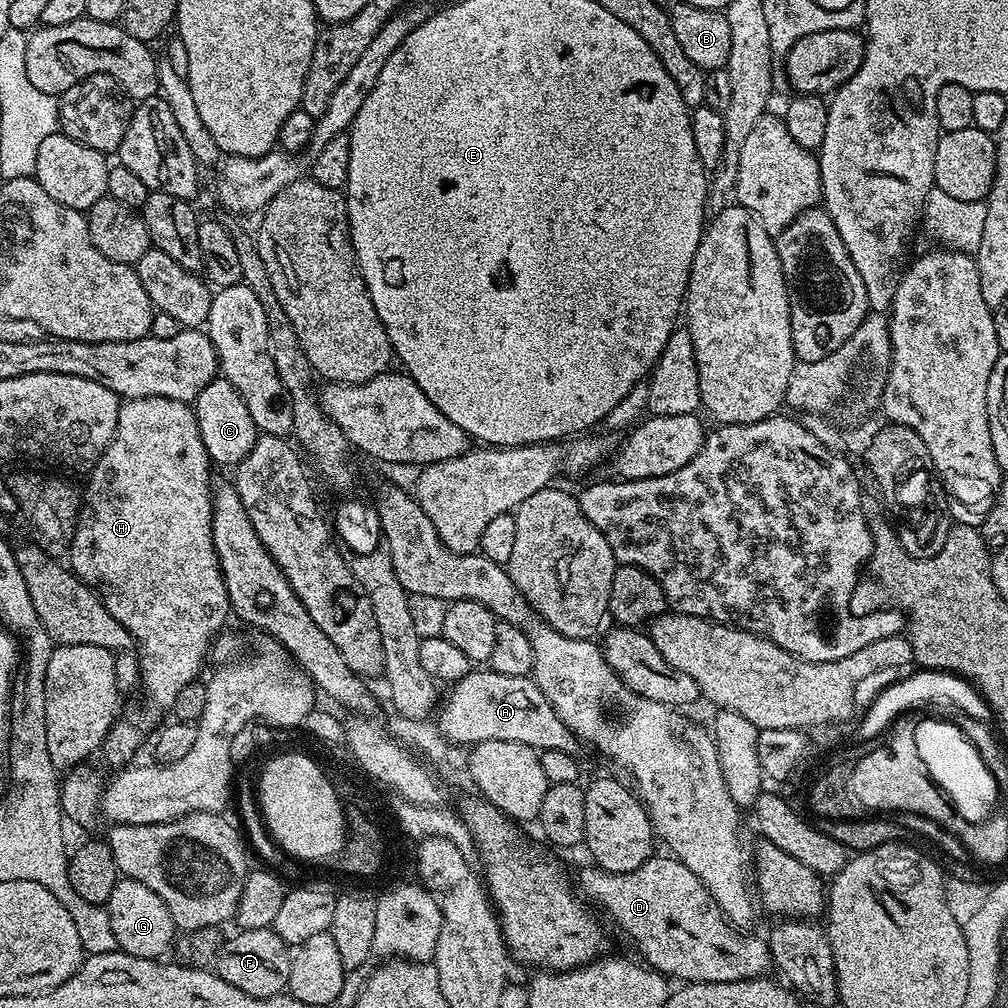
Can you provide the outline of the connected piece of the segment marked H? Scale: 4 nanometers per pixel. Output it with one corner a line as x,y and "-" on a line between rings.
151,396
150,398
138,398
137,400
124,400
120,405
120,417
112,444
102,454
87,477
88,489
82,492
82,507
76,526
76,534
70,541
72,548
72,561
70,567
84,583
95,588
100,599
103,600
106,610
130,630
133,641
138,645
138,659
140,661
140,684
142,692
148,695
148,700
156,708
171,709
181,693
182,688
195,681
204,668
204,659
210,656
212,641
220,635
224,624
230,617
230,605
228,602
228,591
224,585
224,578
220,574
220,563
216,557
216,547
212,541
212,506
214,503
214,488
208,483
212,476
208,473
210,459
208,450
200,437
200,427
196,421
195,411
183,400
171,400
162,396

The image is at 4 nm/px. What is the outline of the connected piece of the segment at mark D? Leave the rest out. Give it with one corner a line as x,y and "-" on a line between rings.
653,854
648,857
648,861
642,866
638,866
634,870
629,872
607,872
604,868
599,866
591,866
592,868
584,868
580,872
580,884
578,880
578,888
581,893
597,909
604,908
604,912
629,936
630,939
636,943
638,951
644,955
643,963
647,965
651,971
660,972
662,975
671,978
676,982
691,982
693,984
709,984
710,982
738,982
739,980
759,980
765,975
764,972
767,968
773,967
772,963
772,951
768,949
767,943
763,939
760,940
756,936
744,936
745,934
741,929
729,924
728,919
725,918
724,913
720,911
720,907
712,900
712,895
708,892
708,887
698,879
695,874
688,869
688,867
676,859
671,854
665,854
665,856
659,856
659,854

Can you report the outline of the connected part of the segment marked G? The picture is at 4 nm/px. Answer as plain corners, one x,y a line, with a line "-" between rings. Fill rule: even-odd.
129,878
117,879
106,909
119,944
119,951
128,952
138,958
154,960
163,957
163,952
173,947
172,915
166,902
162,902
162,898
158,898
158,894
150,890
150,886
144,886
142,882

